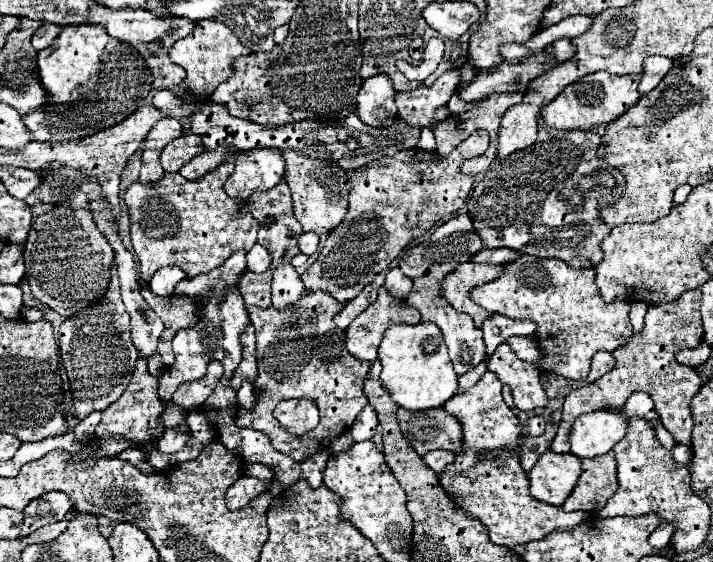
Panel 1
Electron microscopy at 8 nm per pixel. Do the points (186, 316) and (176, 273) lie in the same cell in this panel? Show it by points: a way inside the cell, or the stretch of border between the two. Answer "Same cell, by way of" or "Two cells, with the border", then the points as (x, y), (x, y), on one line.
Two cells, with the border (146, 284), (148, 286), (148, 289), (150, 289), (150, 291), (152, 291), (154, 295), (159, 295), (160, 297), (169, 297), (173, 295)

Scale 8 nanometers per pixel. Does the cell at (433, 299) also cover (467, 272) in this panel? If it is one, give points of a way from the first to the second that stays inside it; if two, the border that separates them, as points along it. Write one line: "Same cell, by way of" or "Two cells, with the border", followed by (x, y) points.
Two cells, with the border (472, 262), (462, 263), (454, 274), (448, 275), (442, 281), (441, 288), (448, 303), (451, 303), (460, 313), (470, 315), (473, 319)

